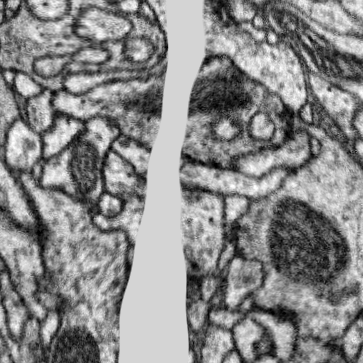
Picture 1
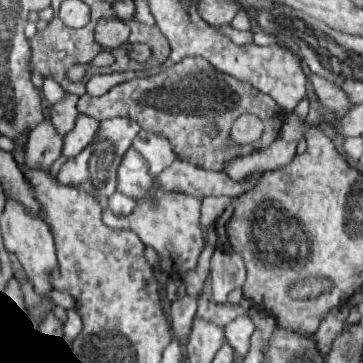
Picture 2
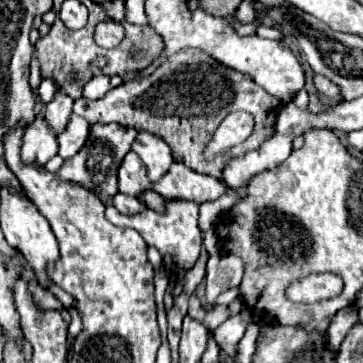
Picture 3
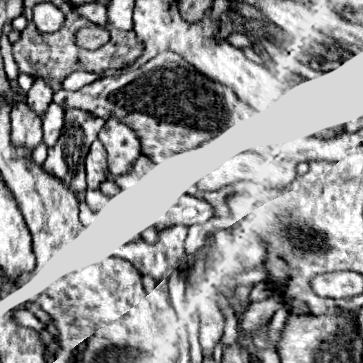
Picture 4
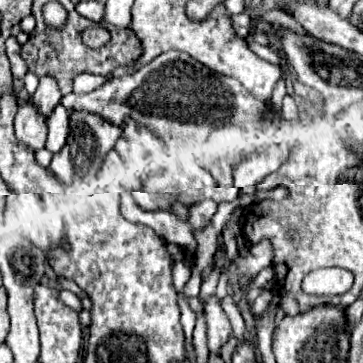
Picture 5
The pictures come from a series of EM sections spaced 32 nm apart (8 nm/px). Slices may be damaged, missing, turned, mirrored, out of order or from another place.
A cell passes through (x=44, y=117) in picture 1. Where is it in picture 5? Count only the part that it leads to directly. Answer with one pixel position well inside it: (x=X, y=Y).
(x=48, y=95)

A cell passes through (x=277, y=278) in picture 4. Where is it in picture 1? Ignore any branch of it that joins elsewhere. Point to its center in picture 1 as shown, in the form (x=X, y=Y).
(x=341, y=231)

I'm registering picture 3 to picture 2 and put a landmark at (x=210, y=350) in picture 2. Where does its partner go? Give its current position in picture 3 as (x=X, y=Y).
(x=198, y=354)

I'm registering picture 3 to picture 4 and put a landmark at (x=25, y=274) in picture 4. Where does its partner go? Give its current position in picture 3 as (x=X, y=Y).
(x=48, y=259)

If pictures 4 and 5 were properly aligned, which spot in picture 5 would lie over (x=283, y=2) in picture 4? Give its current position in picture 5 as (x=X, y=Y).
(x=303, y=0)

